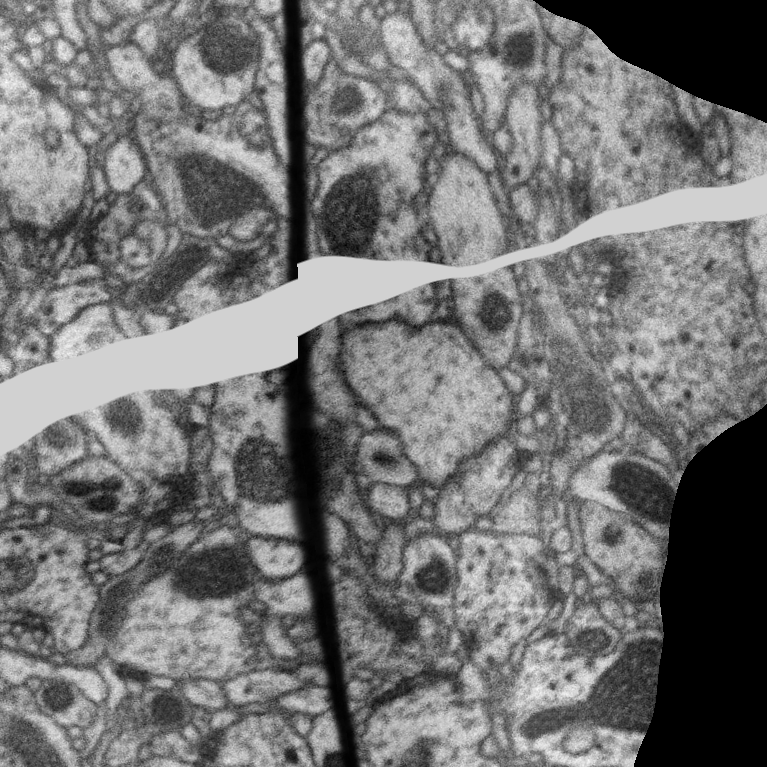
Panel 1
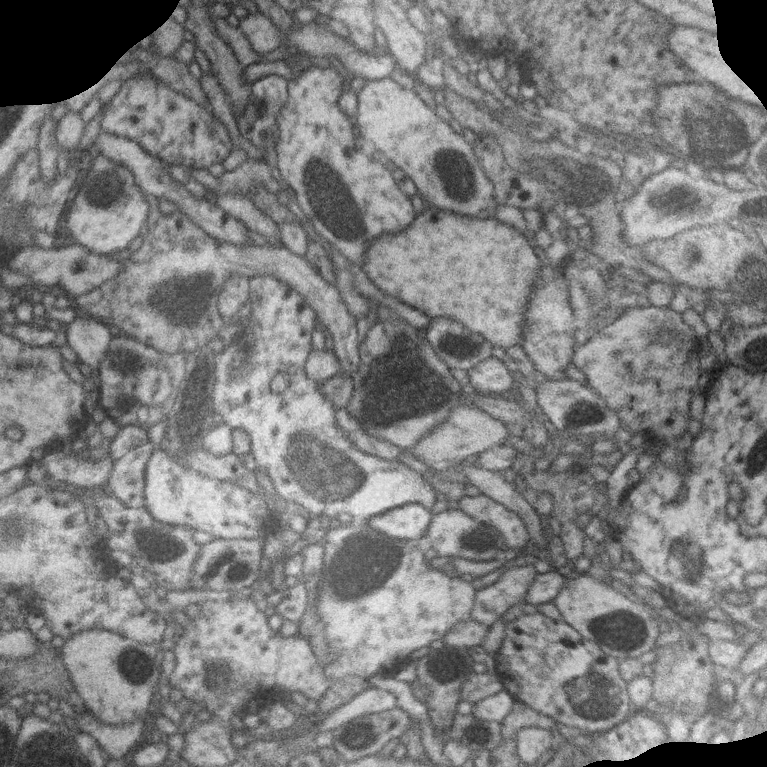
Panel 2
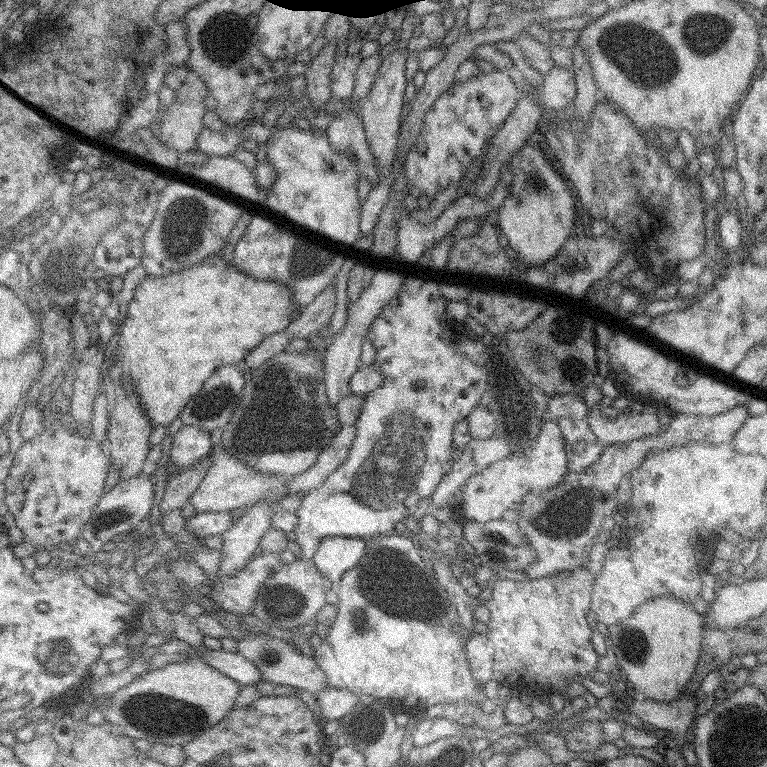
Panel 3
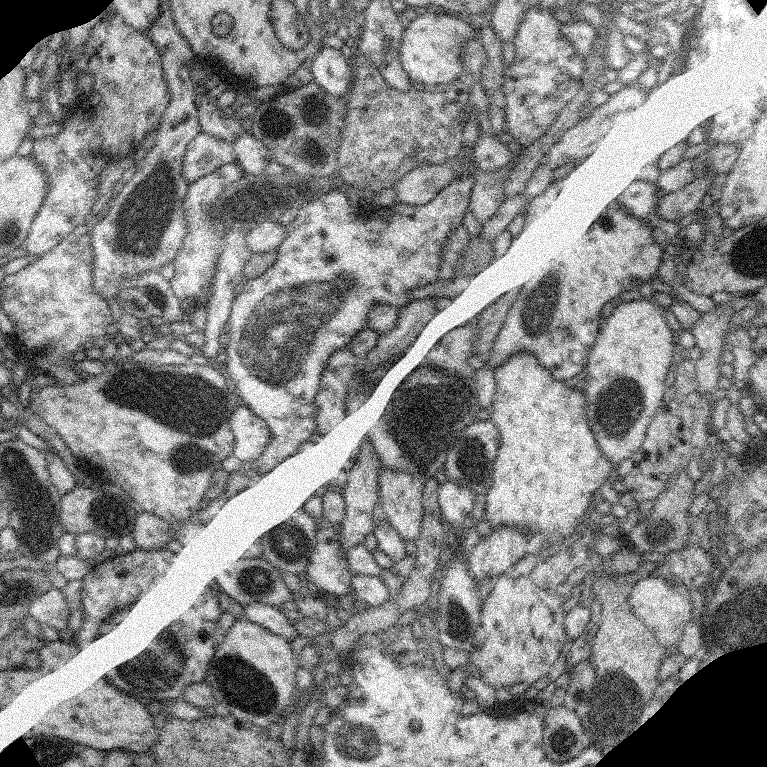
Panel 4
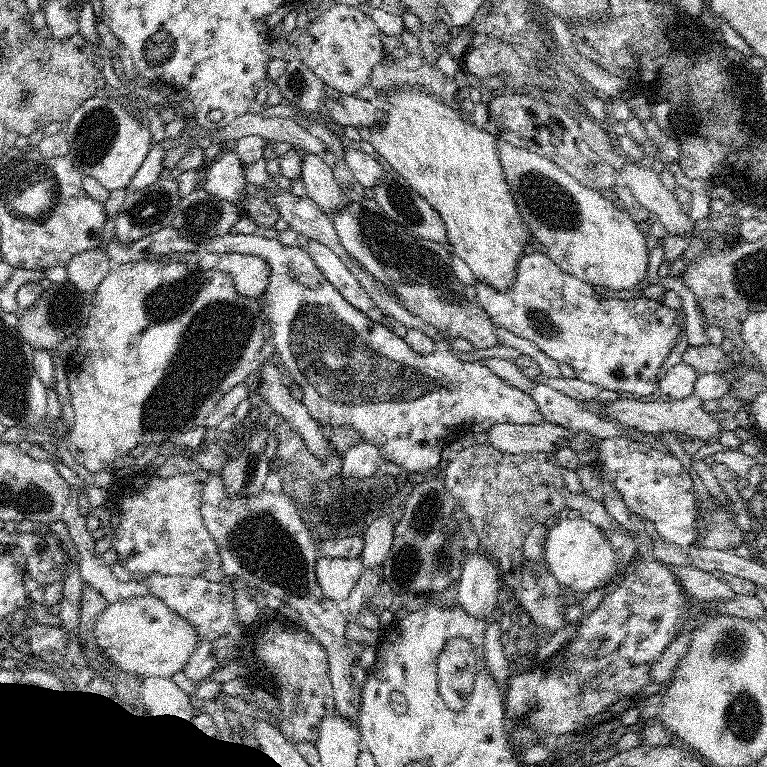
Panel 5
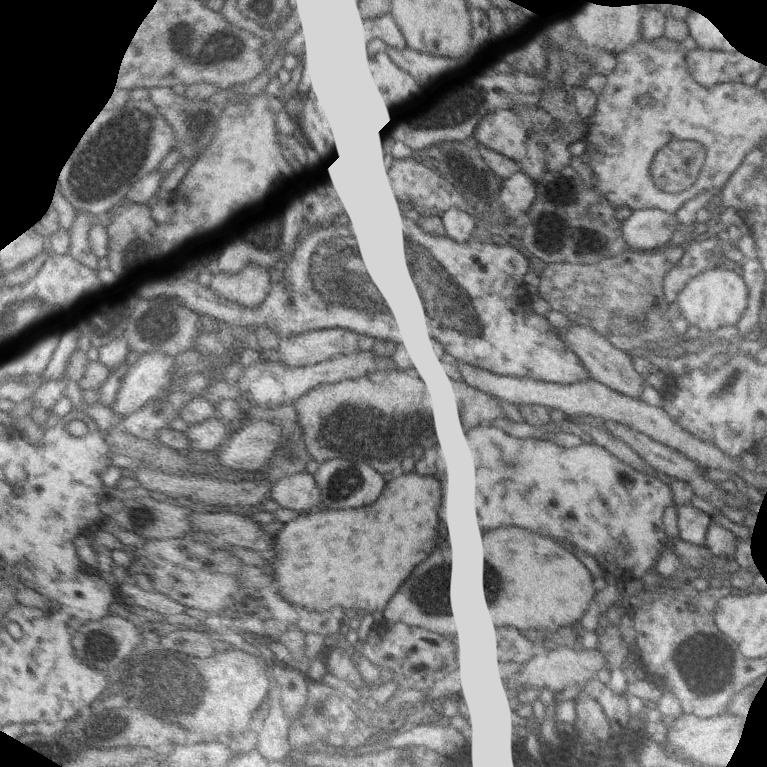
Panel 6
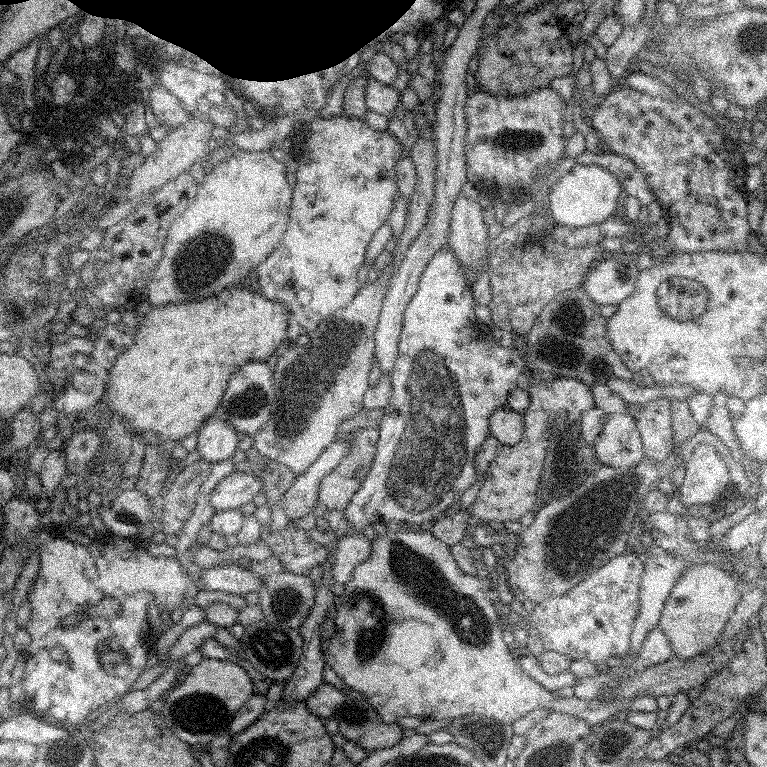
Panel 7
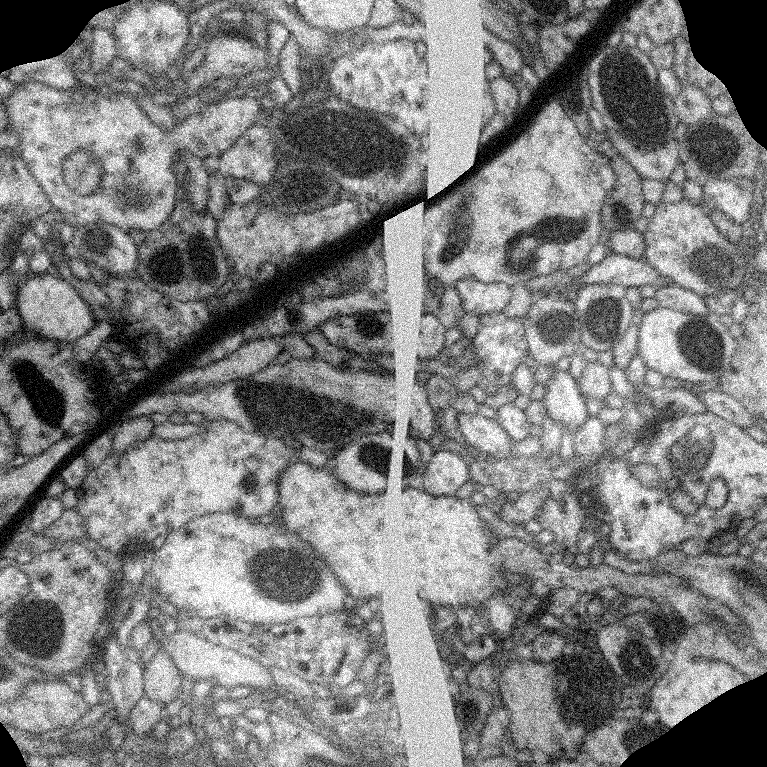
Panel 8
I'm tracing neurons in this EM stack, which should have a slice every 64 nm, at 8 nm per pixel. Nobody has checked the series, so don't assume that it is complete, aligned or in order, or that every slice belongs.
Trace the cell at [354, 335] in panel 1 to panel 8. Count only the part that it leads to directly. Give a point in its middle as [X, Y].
[419, 545]

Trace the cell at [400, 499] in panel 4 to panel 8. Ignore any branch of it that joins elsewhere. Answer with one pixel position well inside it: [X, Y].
[487, 435]

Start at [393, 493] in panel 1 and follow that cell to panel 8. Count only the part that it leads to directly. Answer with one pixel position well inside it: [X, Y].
[446, 473]

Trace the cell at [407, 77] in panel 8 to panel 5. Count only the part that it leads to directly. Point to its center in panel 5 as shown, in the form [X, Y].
[160, 532]

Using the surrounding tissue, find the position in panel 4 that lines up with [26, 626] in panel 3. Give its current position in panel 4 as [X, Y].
[407, 750]

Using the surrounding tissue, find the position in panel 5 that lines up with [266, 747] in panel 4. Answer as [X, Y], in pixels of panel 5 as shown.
[84, 76]

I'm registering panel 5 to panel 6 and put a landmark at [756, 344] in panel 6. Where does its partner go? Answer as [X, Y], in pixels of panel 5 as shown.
[639, 544]

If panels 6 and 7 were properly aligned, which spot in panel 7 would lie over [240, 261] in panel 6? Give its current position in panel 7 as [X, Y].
[370, 568]

